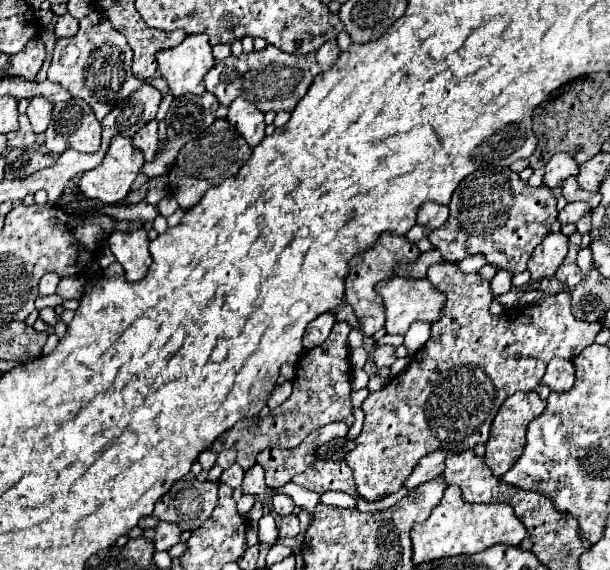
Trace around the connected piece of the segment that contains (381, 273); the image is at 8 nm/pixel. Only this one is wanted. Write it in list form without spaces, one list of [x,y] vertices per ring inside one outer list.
[[[384,233],[378,237],[378,241],[374,243],[374,247],[366,249],[364,253],[358,253],[350,263],[350,271],[344,279],[344,285],[346,285],[346,291],[344,291],[344,299],[346,303],[352,305],[356,317],[358,317],[358,323],[360,323],[360,331],[366,335],[366,337],[372,337],[378,329],[384,327],[384,313],[382,313],[382,305],[374,293],[374,285],[378,281],[384,281],[384,279],[390,279],[394,277],[394,267],[400,265],[400,263],[412,263],[416,261],[416,257],[420,255],[418,247],[414,243],[410,243],[406,237],[400,237],[400,235],[390,235],[390,233]]]

